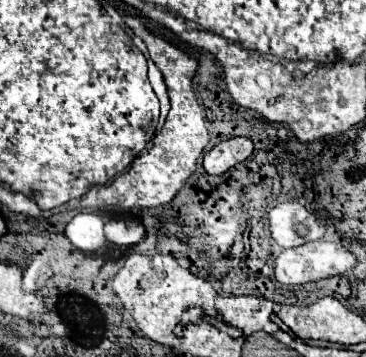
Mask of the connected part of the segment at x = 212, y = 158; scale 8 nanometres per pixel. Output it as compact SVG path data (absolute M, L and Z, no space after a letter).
M248 137L226 139L204 155L204 169L210 175L224 175L228 169L248 159L252 151L252 141Z

